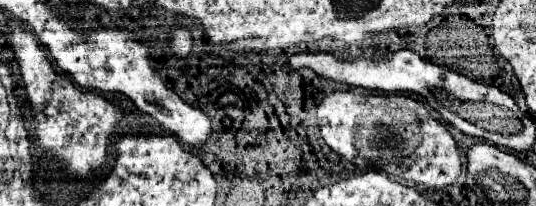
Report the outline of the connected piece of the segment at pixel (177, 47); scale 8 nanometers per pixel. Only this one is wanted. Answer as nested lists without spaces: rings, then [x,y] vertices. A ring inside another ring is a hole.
[[[179,28],[175,30],[175,40],[169,42],[169,50],[179,56],[179,58],[185,58],[189,52],[191,52],[191,36],[189,36],[189,30],[187,28]]]

